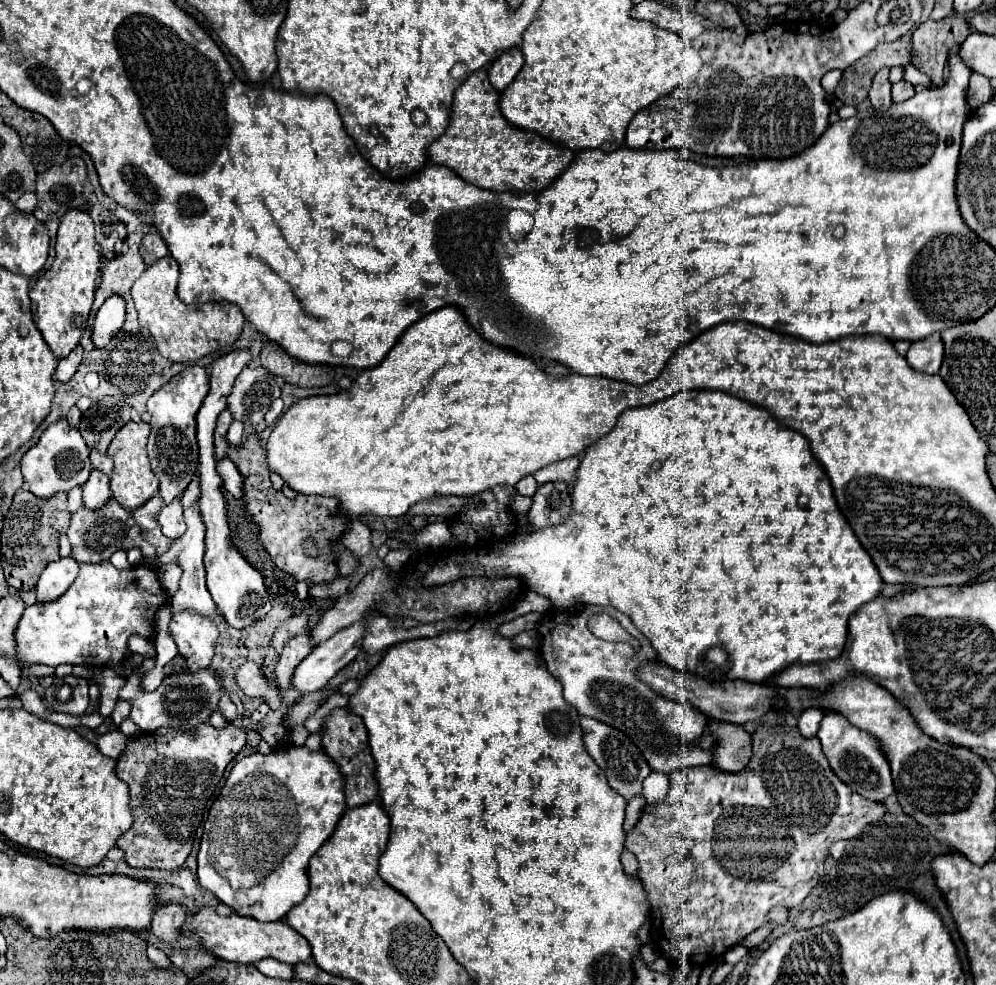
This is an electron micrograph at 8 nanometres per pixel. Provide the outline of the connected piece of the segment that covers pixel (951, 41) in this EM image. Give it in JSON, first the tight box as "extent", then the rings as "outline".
{"extent":[914,15,970,87],"outline":[[[950,15],[940,21],[922,23],[914,31],[914,67],[926,73],[934,87],[942,85],[942,73],[948,59],[948,49],[956,43],[964,43],[970,35],[970,25],[964,17]]]}

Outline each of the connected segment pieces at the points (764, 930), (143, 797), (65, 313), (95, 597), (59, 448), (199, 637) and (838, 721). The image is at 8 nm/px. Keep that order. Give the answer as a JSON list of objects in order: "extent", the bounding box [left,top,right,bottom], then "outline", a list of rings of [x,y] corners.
[{"extent":[738,923,775,949],"outline":[[[766,923],[761,928],[742,939],[742,941],[740,941],[738,944],[744,945],[744,947],[748,949],[754,948],[755,946],[758,946],[760,943],[762,943],[774,928],[775,927],[773,924]]]},{"extent":[116,723,246,869],"outline":[[[206,723],[186,733],[160,727],[154,733],[138,733],[128,739],[116,763],[116,775],[130,787],[134,815],[134,825],[116,843],[126,853],[128,865],[154,869],[178,869],[184,865],[206,803],[217,788],[225,785],[224,771],[244,745],[246,733],[232,723],[222,729]]]},{"extent":[30,211,102,359],"outline":[[[68,211],[62,217],[58,237],[56,237],[56,251],[64,255],[60,269],[48,279],[48,273],[42,275],[30,291],[32,299],[32,319],[40,329],[44,341],[52,349],[58,359],[64,359],[82,339],[88,327],[90,307],[94,303],[96,281],[102,267],[102,251],[94,239],[94,221],[84,211]]]},{"extent":[16,559,168,667],"outline":[[[108,559],[100,563],[80,563],[76,581],[60,599],[26,607],[16,627],[20,659],[52,667],[62,663],[96,667],[124,663],[132,657],[128,649],[130,635],[152,639],[156,633],[154,615],[166,603],[168,593],[154,567],[134,565],[130,569],[116,569]]]},{"extent":[20,419,92,499],"outline":[[[64,419],[52,423],[40,435],[40,441],[32,449],[28,449],[28,453],[20,461],[20,469],[28,485],[28,491],[34,493],[36,497],[46,499],[46,497],[52,497],[54,493],[60,493],[60,491],[68,493],[74,487],[82,487],[88,481],[92,471],[88,455],[90,451],[76,429],[68,427]]]},{"extent":[170,611,220,671],"outline":[[[176,611],[170,621],[170,633],[174,635],[178,653],[186,659],[190,671],[210,667],[220,637],[212,619]]]},{"extent":[818,711,894,801],"outline":[[[826,711],[820,723],[818,737],[822,741],[824,753],[828,755],[830,767],[858,795],[872,799],[872,801],[886,801],[894,793],[894,781],[892,781],[890,767],[888,767],[888,757],[882,751],[880,741],[872,737],[868,731],[850,727],[850,721],[844,715],[838,715],[836,711]]]}]

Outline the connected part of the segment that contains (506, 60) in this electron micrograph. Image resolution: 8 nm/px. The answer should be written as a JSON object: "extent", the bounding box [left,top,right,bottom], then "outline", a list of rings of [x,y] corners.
{"extent":[488,47,524,91],"outline":[[[518,47],[508,49],[504,55],[500,55],[500,59],[496,59],[496,63],[490,65],[488,69],[488,77],[492,87],[496,87],[498,91],[504,91],[504,87],[508,87],[514,77],[520,73],[524,65],[524,55]]]}

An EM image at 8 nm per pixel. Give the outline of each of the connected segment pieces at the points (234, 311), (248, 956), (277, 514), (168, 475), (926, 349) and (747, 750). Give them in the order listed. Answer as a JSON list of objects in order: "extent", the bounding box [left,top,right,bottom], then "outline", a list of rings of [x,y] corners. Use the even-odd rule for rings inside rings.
[{"extent":[132,255,244,363],"outline":[[[166,255],[150,265],[140,279],[132,285],[132,299],[138,311],[140,325],[152,333],[162,357],[174,363],[194,363],[220,349],[232,347],[244,327],[244,317],[236,305],[230,303],[206,303],[184,305],[176,295],[178,263]]]},{"extent":[182,903,312,965],"outline":[[[224,903],[202,907],[194,915],[194,919],[190,919],[182,927],[184,935],[188,935],[190,931],[194,931],[200,937],[202,945],[210,947],[210,951],[216,957],[220,957],[224,961],[232,961],[232,963],[256,965],[258,961],[272,957],[272,959],[288,963],[288,965],[298,965],[298,963],[306,963],[308,957],[312,957],[308,951],[308,941],[300,933],[296,933],[292,927],[288,927],[284,921],[262,923],[254,917],[236,915],[236,911]]]},{"extent":[228,435,348,585],"outline":[[[250,435],[240,447],[230,445],[228,457],[244,475],[244,503],[254,523],[260,527],[260,541],[266,547],[272,561],[276,563],[276,567],[294,575],[298,581],[308,579],[312,585],[320,581],[332,581],[338,571],[332,555],[332,541],[336,541],[348,529],[348,523],[344,523],[344,515],[336,511],[336,499],[320,495],[298,495],[296,499],[288,499],[282,493],[278,493],[270,483],[264,447],[260,445],[260,439],[256,435]],[[306,539],[312,539],[314,545],[320,549],[318,557],[308,557],[304,553]]]},{"extent":[148,365,208,503],"outline":[[[190,365],[186,371],[178,373],[176,377],[172,377],[164,387],[160,387],[160,391],[156,391],[156,395],[152,395],[148,399],[148,413],[152,415],[150,419],[150,437],[148,437],[148,457],[152,463],[152,471],[160,481],[160,497],[164,497],[164,503],[170,503],[172,499],[180,497],[188,483],[194,479],[194,473],[198,471],[198,441],[196,441],[196,413],[204,401],[208,393],[208,373],[206,369],[198,367],[198,365]]]},{"extent":[908,333,944,373],"outline":[[[932,333],[922,341],[914,341],[908,355],[908,363],[924,373],[938,373],[944,359],[944,343],[940,333]]]},{"extent":[708,719,752,771],"outline":[[[708,719],[708,729],[716,733],[716,747],[712,749],[714,763],[726,771],[740,771],[752,757],[750,733],[742,725]]]}]

